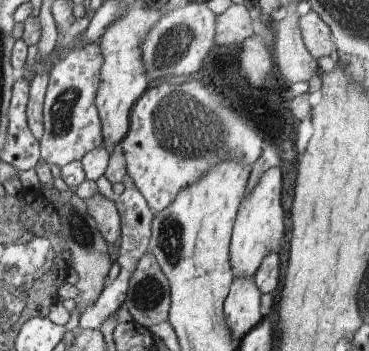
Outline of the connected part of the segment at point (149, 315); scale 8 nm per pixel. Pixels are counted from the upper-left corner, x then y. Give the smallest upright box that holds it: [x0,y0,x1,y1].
[124,250,169,330]

